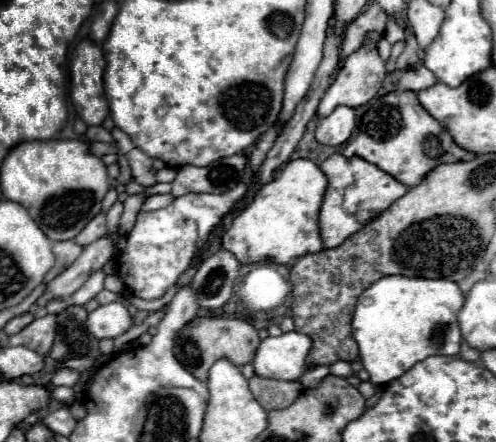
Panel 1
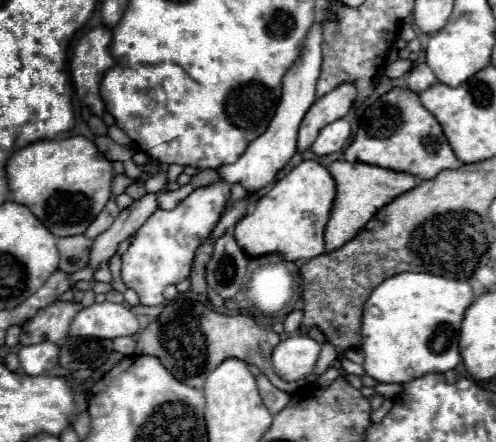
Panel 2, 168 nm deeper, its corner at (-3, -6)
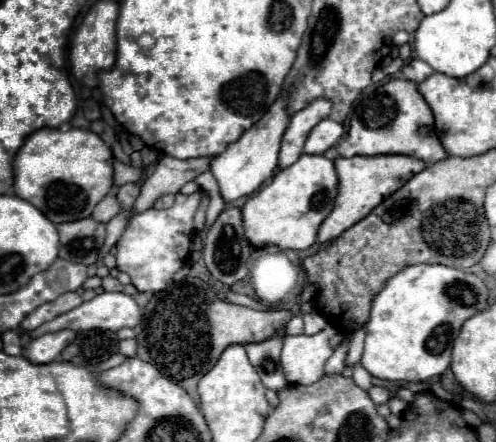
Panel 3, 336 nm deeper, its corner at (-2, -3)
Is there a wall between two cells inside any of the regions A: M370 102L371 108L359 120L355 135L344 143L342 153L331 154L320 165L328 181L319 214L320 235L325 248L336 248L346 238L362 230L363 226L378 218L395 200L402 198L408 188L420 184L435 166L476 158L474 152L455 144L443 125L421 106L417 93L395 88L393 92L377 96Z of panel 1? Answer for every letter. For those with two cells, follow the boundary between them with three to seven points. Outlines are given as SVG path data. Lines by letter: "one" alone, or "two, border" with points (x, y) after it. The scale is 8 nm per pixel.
A: two, border (341, 153), (346, 157), (358, 155), (370, 161), (392, 175), (407, 188)

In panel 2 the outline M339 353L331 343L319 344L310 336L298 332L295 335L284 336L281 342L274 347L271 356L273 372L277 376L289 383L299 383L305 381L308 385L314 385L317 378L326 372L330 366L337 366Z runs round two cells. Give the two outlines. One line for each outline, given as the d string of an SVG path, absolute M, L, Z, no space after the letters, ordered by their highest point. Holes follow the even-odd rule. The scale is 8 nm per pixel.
M301 332L284 336L272 351L273 372L285 382L305 381L308 385L314 385L317 382L314 367L321 348L319 342Z
M326 342L322 344L320 351L319 358L316 360L317 362L314 367L314 375L317 378L324 374L330 366L337 366L339 360L339 353L331 343Z

